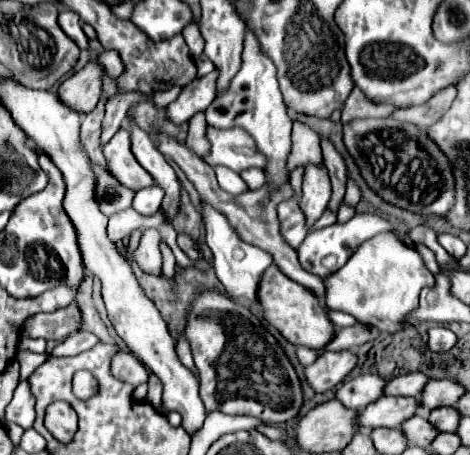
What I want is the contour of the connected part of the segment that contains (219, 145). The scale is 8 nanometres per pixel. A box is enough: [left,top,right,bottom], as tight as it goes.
[204,126,266,172]

